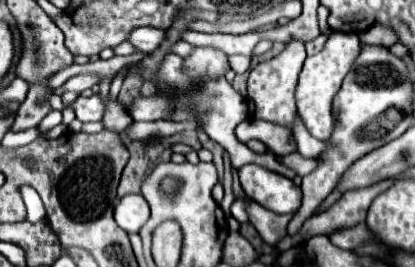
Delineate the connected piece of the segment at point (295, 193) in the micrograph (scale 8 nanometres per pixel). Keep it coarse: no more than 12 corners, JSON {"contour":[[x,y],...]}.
{"contour":[[245,165],[243,191],[269,211],[295,213],[301,188],[287,177]]}

